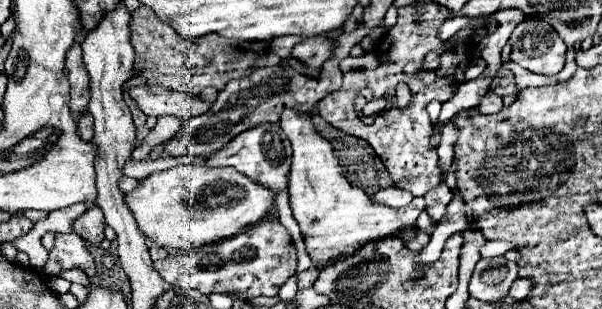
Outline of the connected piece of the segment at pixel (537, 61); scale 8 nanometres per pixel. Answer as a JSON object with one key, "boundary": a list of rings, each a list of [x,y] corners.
{"boundary":[[[555,31],[527,33],[511,51],[511,61],[531,73],[557,75],[565,65],[567,47]]]}

